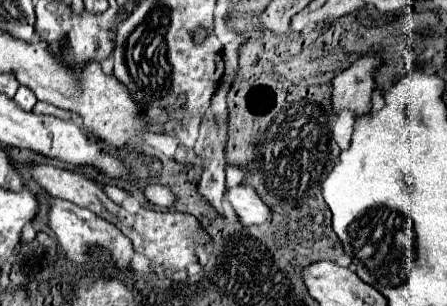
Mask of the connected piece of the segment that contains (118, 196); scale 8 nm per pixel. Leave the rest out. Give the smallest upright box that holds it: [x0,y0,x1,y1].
[104,184,128,204]

